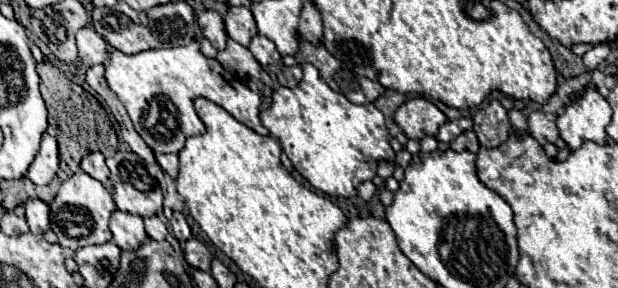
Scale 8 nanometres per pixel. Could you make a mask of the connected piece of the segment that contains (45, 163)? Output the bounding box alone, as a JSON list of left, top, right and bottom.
[26,133,58,185]

